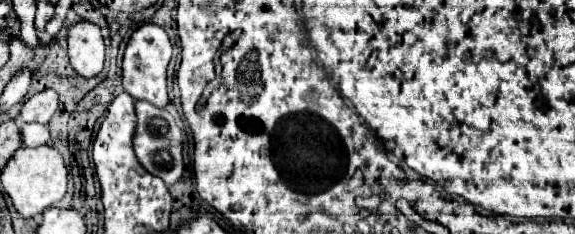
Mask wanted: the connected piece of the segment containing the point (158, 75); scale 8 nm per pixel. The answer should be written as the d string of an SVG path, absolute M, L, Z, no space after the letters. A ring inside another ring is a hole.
M143 24L137 28L125 48L123 56L123 88L135 100L147 100L159 108L167 106L167 80L165 70L171 60L171 42L167 32L157 24Z

